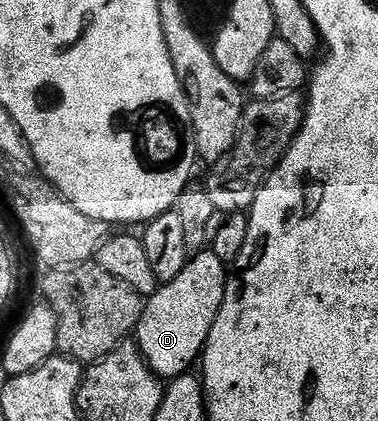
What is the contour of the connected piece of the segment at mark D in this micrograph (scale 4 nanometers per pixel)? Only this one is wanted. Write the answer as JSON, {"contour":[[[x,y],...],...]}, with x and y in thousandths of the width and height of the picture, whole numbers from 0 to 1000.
{"contour":[[[553,594],[505,608],[492,620],[487,641],[466,651],[466,660],[437,667],[384,715],[376,753],[360,781],[365,798],[365,827],[378,855],[397,869],[399,884],[431,905],[447,907],[463,893],[487,893],[516,872],[519,857],[545,831],[550,793],[561,793],[561,774],[571,765],[571,746],[582,746],[582,727],[593,727],[593,698],[598,696],[598,670],[603,663],[603,637],[571,613],[571,603]]]}

